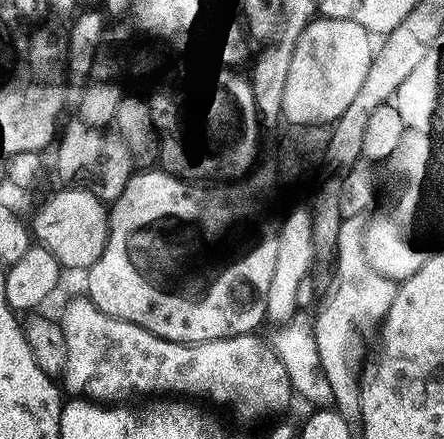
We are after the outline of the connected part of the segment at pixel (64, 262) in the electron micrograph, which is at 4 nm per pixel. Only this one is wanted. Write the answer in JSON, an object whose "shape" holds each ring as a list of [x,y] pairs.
{"shape":[[[80,187],[59,189],[56,195],[51,195],[39,207],[35,220],[30,220],[29,227],[33,239],[38,246],[48,250],[56,258],[60,267],[68,272],[86,272],[87,268],[101,257],[107,244],[107,228],[109,226],[109,211],[103,200],[98,199]]]}

